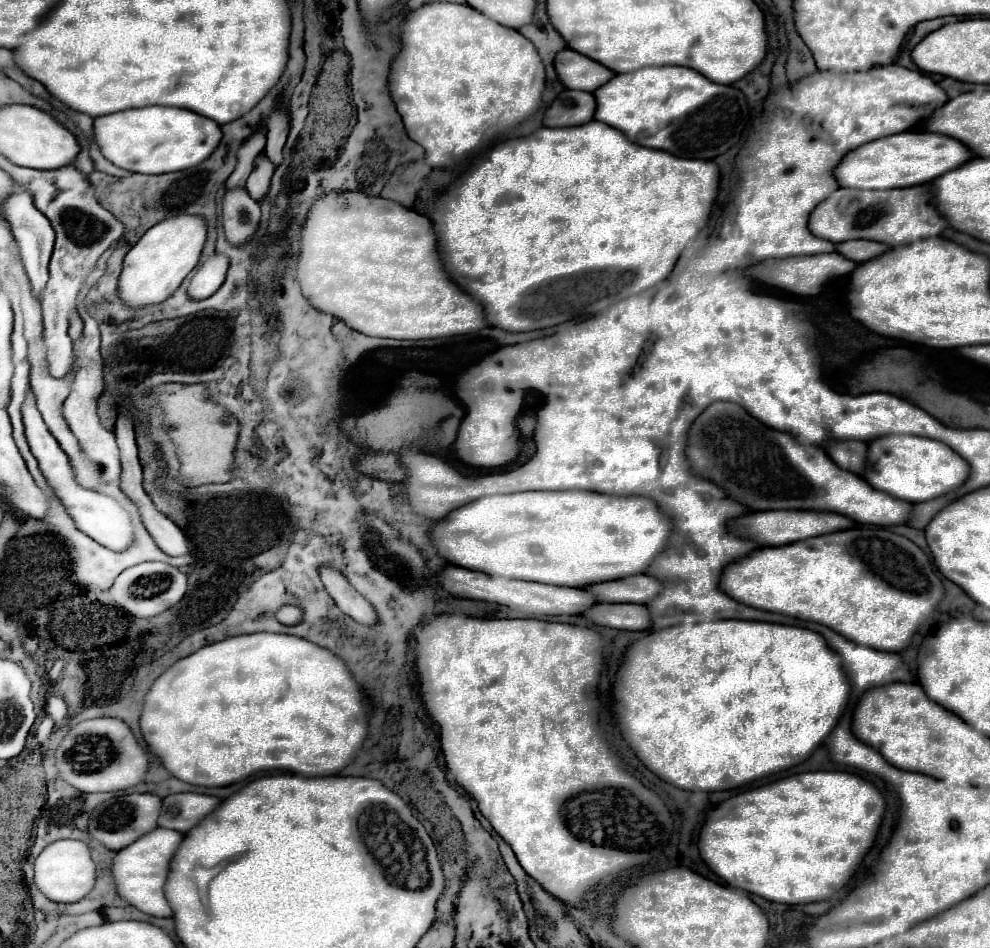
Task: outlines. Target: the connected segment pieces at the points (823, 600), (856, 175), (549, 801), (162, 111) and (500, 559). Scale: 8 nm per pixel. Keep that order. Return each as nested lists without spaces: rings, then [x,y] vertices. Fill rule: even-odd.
[[[854,526],[844,532],[798,540],[796,544],[756,548],[756,552],[724,568],[720,590],[746,606],[818,622],[856,644],[888,652],[898,652],[910,644],[918,626],[932,614],[944,594],[932,560],[908,538],[876,526]]]
[[[900,132],[896,136],[872,140],[860,148],[854,148],[840,160],[834,168],[834,176],[838,186],[842,188],[858,188],[858,190],[886,190],[886,188],[908,188],[926,184],[948,170],[958,168],[972,154],[954,138],[932,134],[932,132]]]
[[[458,612],[440,614],[416,630],[414,668],[416,668],[418,680],[420,680],[424,708],[428,712],[428,716],[434,722],[438,722],[438,726],[440,726],[440,746],[442,746],[442,754],[444,754],[450,774],[454,776],[456,784],[462,786],[478,802],[478,810],[492,824],[492,828],[500,834],[500,838],[510,844],[510,848],[514,850],[524,872],[528,872],[528,876],[538,880],[538,884],[546,892],[550,892],[552,896],[556,896],[564,902],[582,904],[586,900],[586,892],[590,892],[602,878],[616,876],[622,870],[638,866],[638,864],[646,864],[650,860],[650,856],[658,854],[668,844],[672,828],[674,828],[670,810],[666,808],[666,804],[660,800],[660,796],[656,792],[648,790],[646,786],[640,784],[640,780],[636,780],[624,768],[620,768],[620,760],[610,750],[610,746],[604,738],[604,732],[598,724],[598,712],[600,712],[598,680],[600,680],[600,668],[602,668],[602,638],[594,630],[570,626],[570,624],[544,622],[544,620],[484,620],[484,618],[472,618],[472,616],[458,614]],[[602,788],[606,788],[606,798],[616,798],[616,844],[612,844],[612,846],[594,844],[590,840],[578,840],[576,836],[570,834],[570,830],[562,818],[562,804],[566,800],[570,800],[582,792],[592,792],[592,790],[602,790]],[[632,788],[644,788],[644,796],[634,796]]]
[[[144,106],[94,120],[94,140],[104,158],[118,168],[140,174],[166,174],[198,166],[216,150],[220,138],[220,126],[214,120],[170,106]]]
[[[566,490],[484,496],[466,506],[460,506],[458,510],[452,510],[450,516],[438,520],[430,530],[430,542],[436,554],[454,566],[480,570],[492,576],[582,588],[594,582],[642,574],[650,562],[666,548],[670,532],[670,520],[650,498]]]

